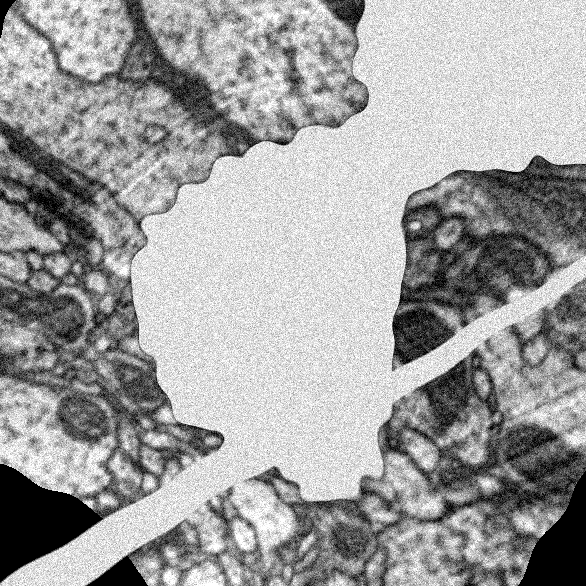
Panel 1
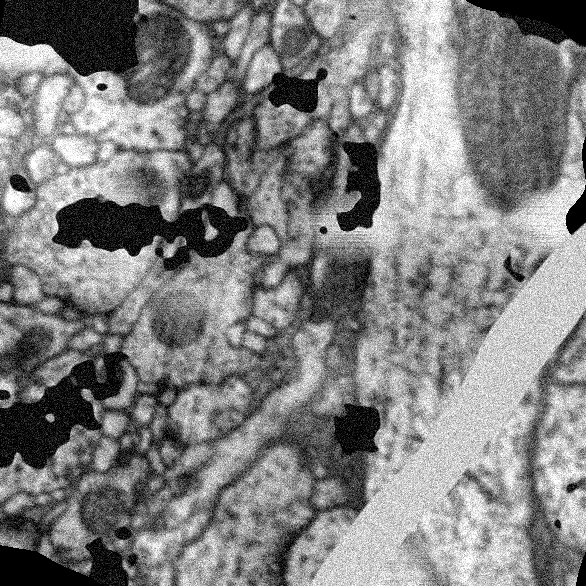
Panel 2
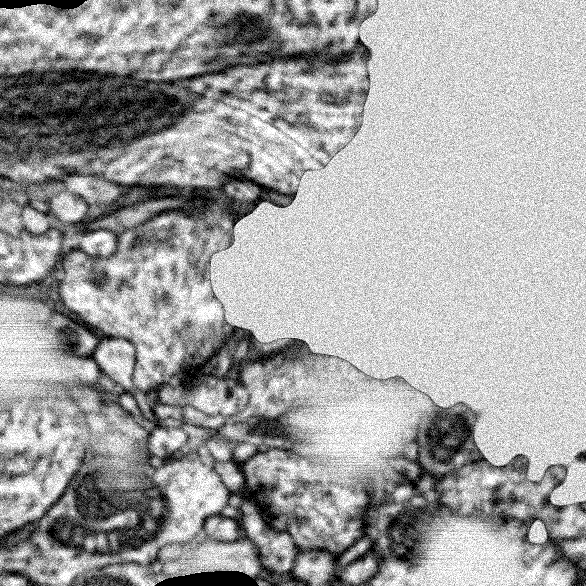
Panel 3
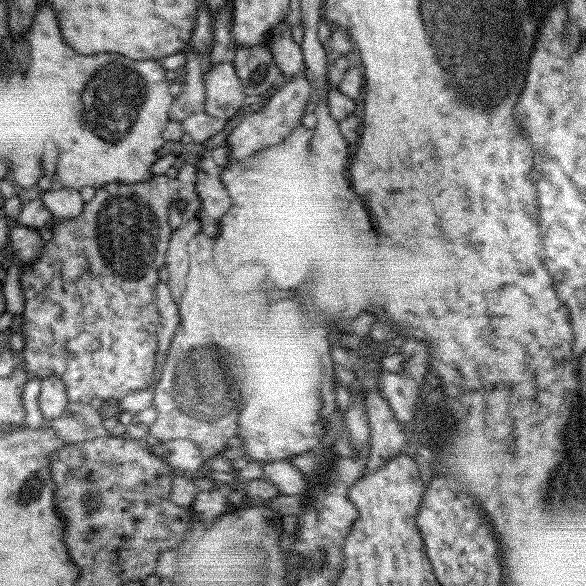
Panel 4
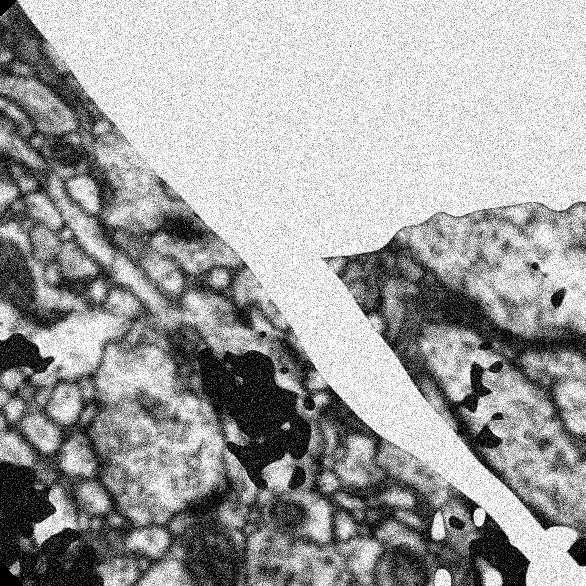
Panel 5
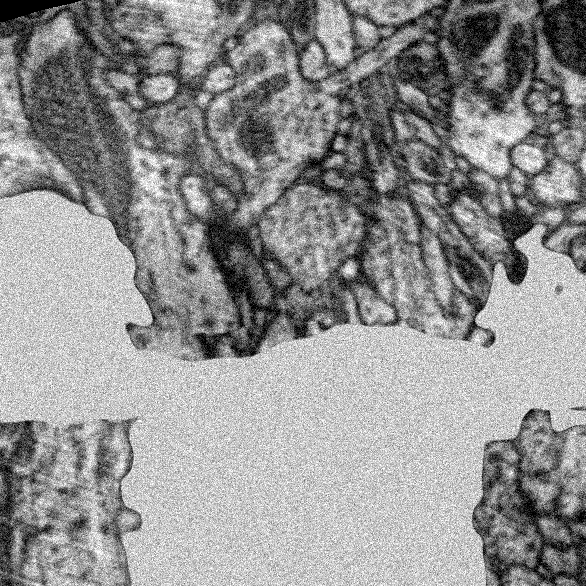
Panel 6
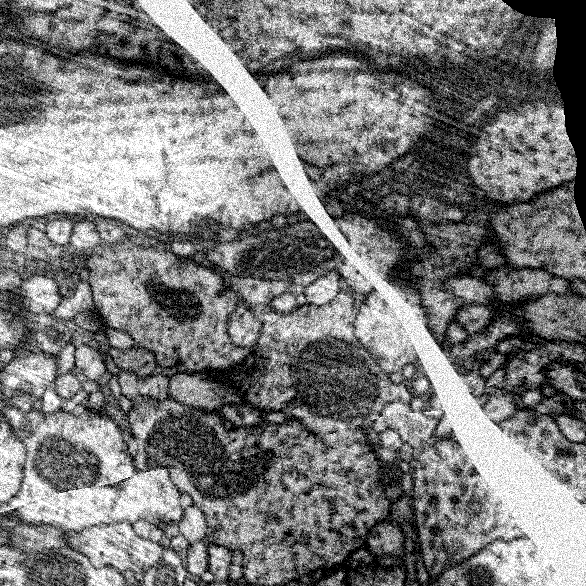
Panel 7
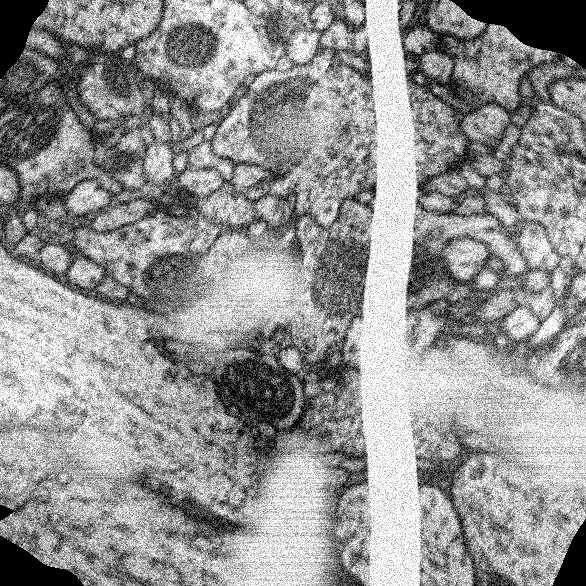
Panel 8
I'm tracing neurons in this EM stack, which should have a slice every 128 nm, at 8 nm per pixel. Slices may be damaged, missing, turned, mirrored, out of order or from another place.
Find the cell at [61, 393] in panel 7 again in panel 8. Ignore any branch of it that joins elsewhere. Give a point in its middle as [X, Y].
[160, 128]

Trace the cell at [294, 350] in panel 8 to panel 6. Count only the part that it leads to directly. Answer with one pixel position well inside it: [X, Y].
[370, 307]

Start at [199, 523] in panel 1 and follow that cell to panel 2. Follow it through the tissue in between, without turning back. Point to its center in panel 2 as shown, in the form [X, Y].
[51, 90]

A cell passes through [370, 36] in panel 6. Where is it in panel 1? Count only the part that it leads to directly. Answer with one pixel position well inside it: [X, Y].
[372, 508]

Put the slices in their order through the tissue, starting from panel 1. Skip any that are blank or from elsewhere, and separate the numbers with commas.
1, 6, 3, 5, 2, 4, 7, 8

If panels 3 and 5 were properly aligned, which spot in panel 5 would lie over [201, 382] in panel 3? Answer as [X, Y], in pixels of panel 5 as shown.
[164, 263]

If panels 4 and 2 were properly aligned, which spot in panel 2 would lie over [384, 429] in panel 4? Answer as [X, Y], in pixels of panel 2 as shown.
[292, 446]

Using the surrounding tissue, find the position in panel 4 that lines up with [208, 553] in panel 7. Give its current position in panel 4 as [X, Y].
[43, 213]

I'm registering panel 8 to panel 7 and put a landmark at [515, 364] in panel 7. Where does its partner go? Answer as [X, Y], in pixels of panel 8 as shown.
[535, 352]

